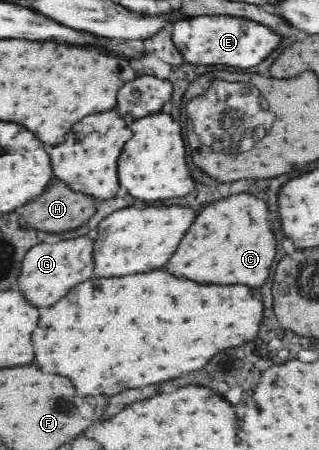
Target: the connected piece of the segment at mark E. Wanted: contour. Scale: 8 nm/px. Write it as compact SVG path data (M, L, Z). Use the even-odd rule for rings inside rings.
M195 16L191 20L179 20L173 26L173 42L183 54L184 62L191 64L225 64L237 68L249 68L263 62L279 44L279 36L267 26L253 20L231 16Z

